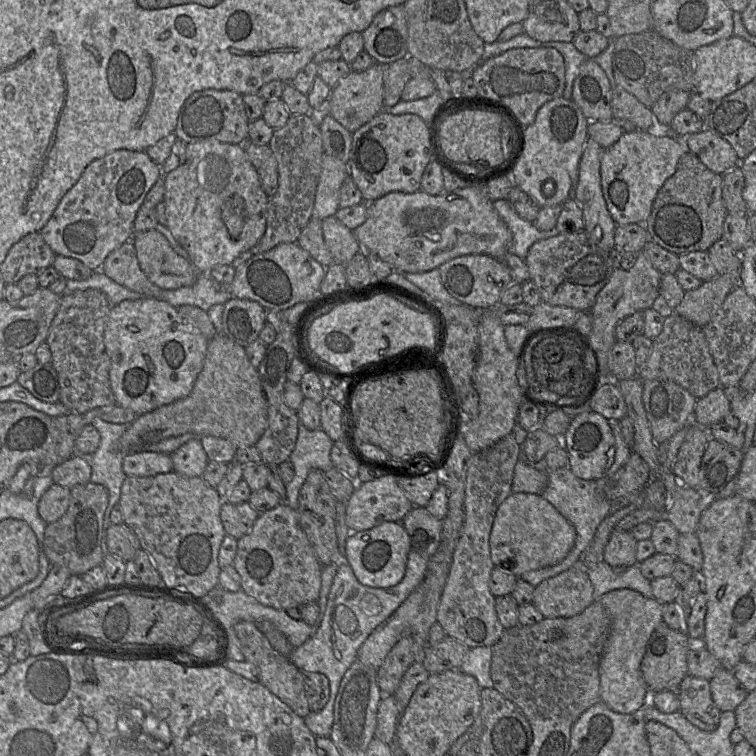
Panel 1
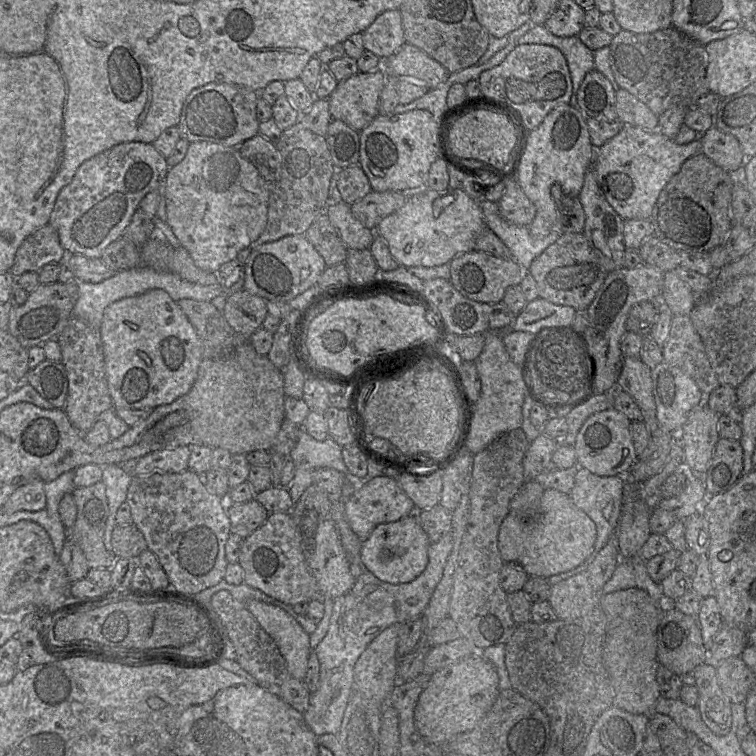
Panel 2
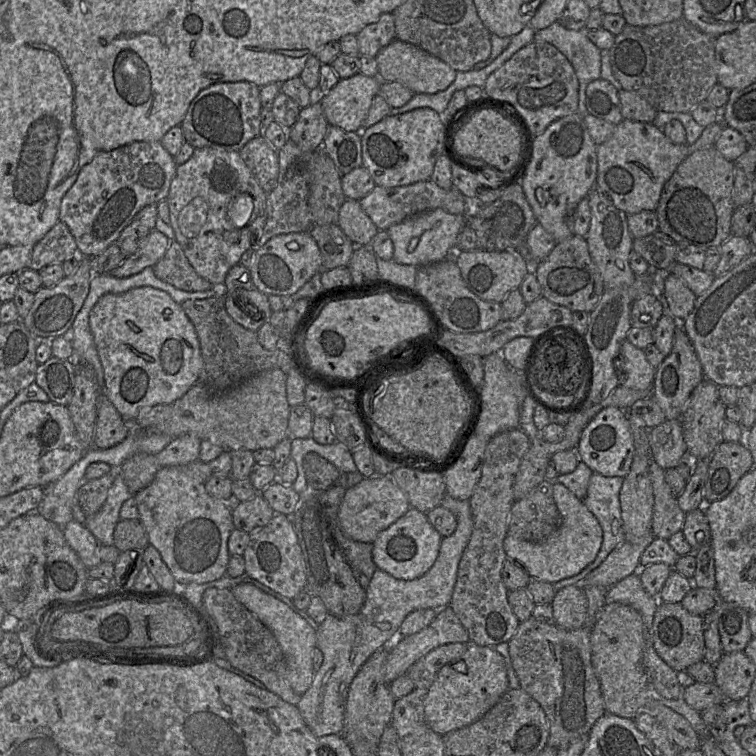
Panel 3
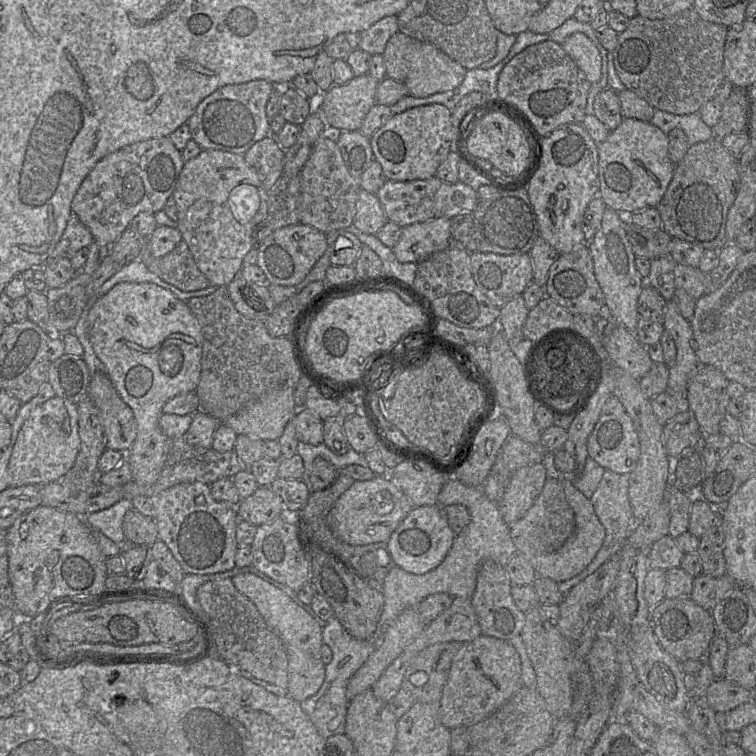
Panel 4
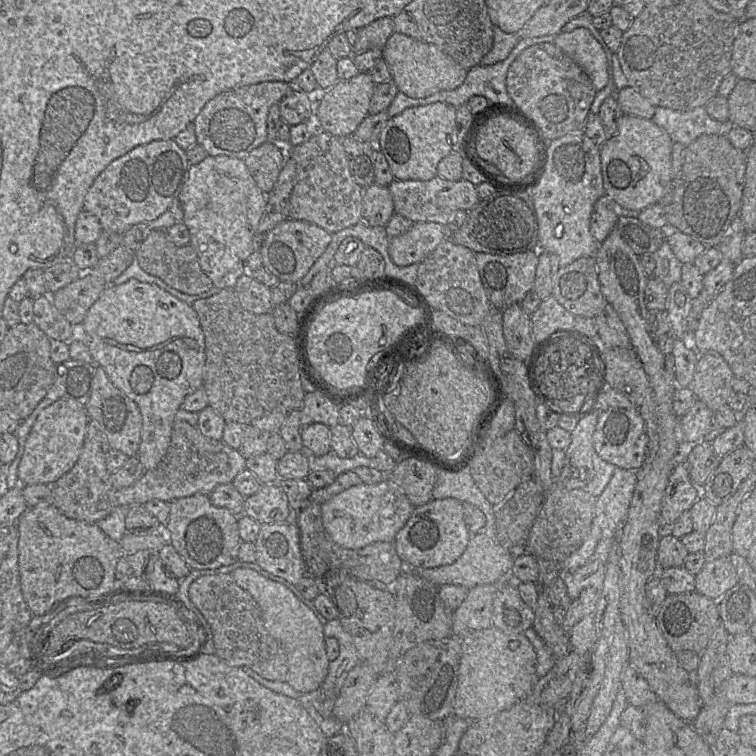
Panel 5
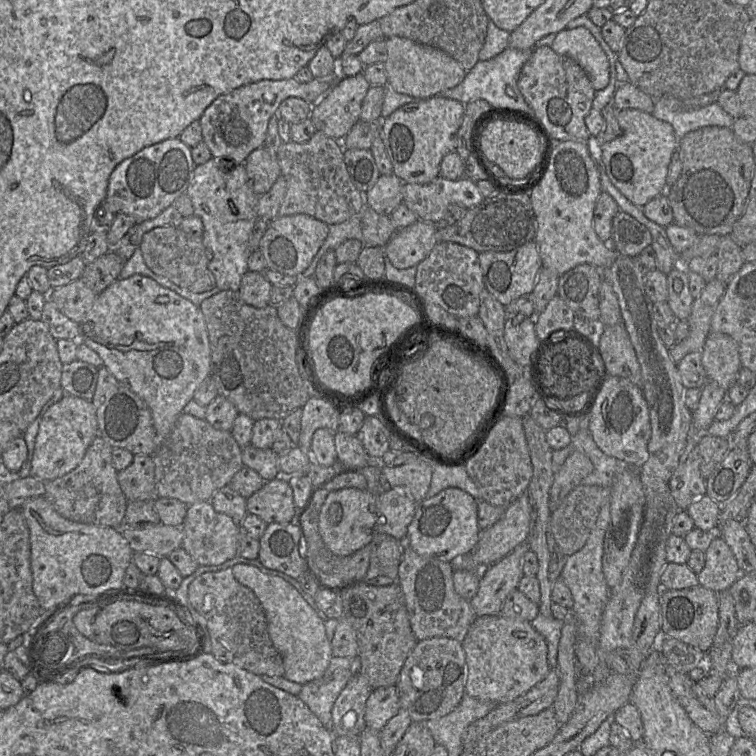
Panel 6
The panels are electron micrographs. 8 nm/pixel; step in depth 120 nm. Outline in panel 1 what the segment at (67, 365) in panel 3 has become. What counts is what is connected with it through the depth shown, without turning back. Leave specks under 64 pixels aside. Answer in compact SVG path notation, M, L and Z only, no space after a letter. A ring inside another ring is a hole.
M37 363L27 372L21 372L17 382L39 400L56 403L60 400L60 385L55 368Z

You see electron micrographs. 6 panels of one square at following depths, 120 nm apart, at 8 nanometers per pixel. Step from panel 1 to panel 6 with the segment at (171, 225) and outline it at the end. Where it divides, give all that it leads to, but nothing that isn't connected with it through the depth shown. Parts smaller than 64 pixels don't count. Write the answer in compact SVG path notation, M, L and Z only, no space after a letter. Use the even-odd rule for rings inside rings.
M213 157L193 170L186 190L191 199L194 216L201 218L204 232L202 243L207 252L208 269L214 275L216 287L238 291L243 275L248 271L248 258L252 252L248 247L250 233L258 219L256 195L248 185L243 164L225 169Z

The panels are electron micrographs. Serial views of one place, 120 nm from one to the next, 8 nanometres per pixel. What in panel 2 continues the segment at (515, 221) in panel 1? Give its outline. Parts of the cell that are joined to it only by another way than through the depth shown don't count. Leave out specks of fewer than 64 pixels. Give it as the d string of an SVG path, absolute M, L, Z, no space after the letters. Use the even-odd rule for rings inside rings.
M477 203L480 208L480 212L482 217L485 219L486 223L486 233L491 233L497 237L499 242L505 247L506 253L508 255L494 255L494 256L506 256L506 257L516 257L516 261L519 264L519 266L522 268L522 277L524 274L529 274L529 266L531 263L550 245L552 245L556 240L561 236L562 234L562 224L561 229L554 228L553 232L549 237L546 238L537 238L534 237L529 232L529 227L521 227L521 226L515 226L515 225L508 225L507 223L504 223L501 218L499 217L499 211L497 210L497 204L496 203Z

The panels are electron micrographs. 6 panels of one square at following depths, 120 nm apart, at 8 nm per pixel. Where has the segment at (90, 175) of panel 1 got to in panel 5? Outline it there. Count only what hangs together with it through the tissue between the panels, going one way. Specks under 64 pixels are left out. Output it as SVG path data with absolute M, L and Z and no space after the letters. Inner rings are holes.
M173 139L136 146L95 178L84 198L83 211L95 215L103 231L124 234L133 225L151 222L168 210L181 192L189 167L186 152Z

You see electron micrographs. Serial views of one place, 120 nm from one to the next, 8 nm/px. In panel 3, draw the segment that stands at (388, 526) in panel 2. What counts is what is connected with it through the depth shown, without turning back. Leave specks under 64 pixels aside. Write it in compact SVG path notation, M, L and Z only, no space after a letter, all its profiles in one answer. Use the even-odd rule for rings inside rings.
M411 508L373 542L372 557L377 568L400 580L414 580L428 572L436 561L442 536L429 522L426 513Z

